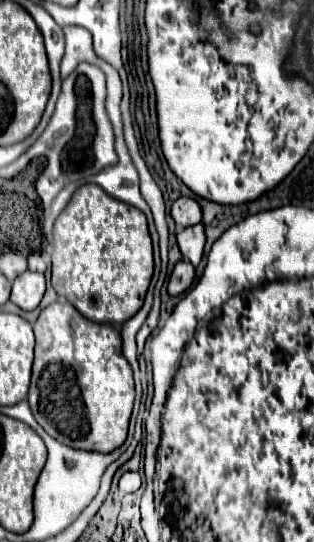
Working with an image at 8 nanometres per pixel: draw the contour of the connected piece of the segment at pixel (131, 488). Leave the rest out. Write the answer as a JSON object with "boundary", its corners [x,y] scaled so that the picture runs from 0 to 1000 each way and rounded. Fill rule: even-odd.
{"boundary":[[[395,871],[376,897],[389,908],[433,908],[446,900],[446,875],[439,871]]]}

